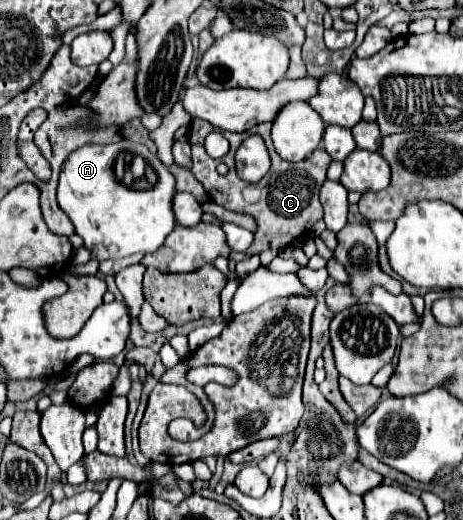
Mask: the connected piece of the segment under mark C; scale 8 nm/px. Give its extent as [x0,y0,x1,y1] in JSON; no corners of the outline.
[189,118,331,260]

